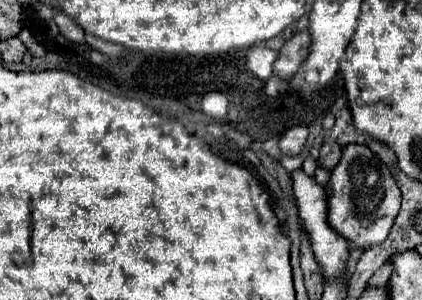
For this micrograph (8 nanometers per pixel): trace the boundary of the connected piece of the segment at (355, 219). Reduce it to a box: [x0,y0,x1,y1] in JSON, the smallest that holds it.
[326,144,400,248]

